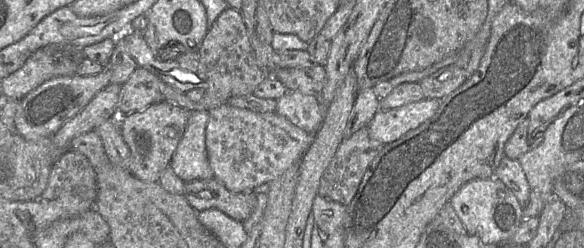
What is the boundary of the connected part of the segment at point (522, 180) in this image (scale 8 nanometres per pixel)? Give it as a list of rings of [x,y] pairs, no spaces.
[[[504,156],[494,171],[494,178],[511,190],[522,209],[527,205],[531,189],[518,160]]]

